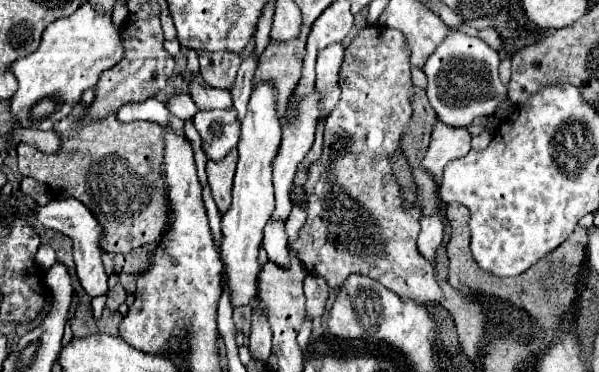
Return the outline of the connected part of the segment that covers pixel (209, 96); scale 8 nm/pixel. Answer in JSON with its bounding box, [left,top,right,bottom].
[189,78,233,110]

